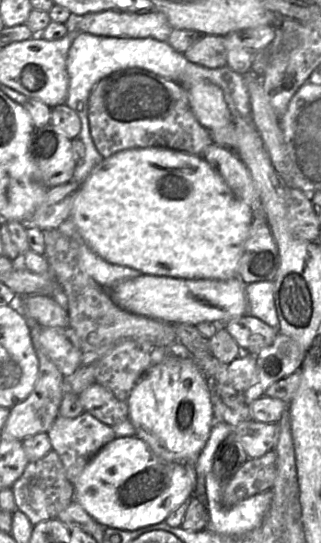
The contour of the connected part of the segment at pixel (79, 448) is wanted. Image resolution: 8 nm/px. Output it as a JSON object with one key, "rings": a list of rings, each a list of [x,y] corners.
{"rings":[[[87,411],[76,418],[65,418],[59,415],[47,434],[50,438],[52,450],[59,455],[67,478],[73,486],[89,461],[99,450],[116,438],[116,433],[111,426],[99,421]]]}

